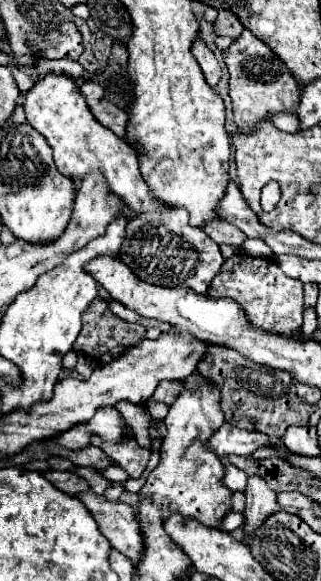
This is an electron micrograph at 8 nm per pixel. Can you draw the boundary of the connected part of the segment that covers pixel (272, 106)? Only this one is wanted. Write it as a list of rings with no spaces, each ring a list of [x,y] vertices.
[[[248,29],[226,49],[222,51],[224,63],[230,71],[230,99],[234,109],[234,123],[242,133],[252,133],[254,125],[266,121],[266,113],[290,111],[294,113],[300,95],[300,83],[290,75],[290,69],[276,57],[276,53],[254,37]]]

